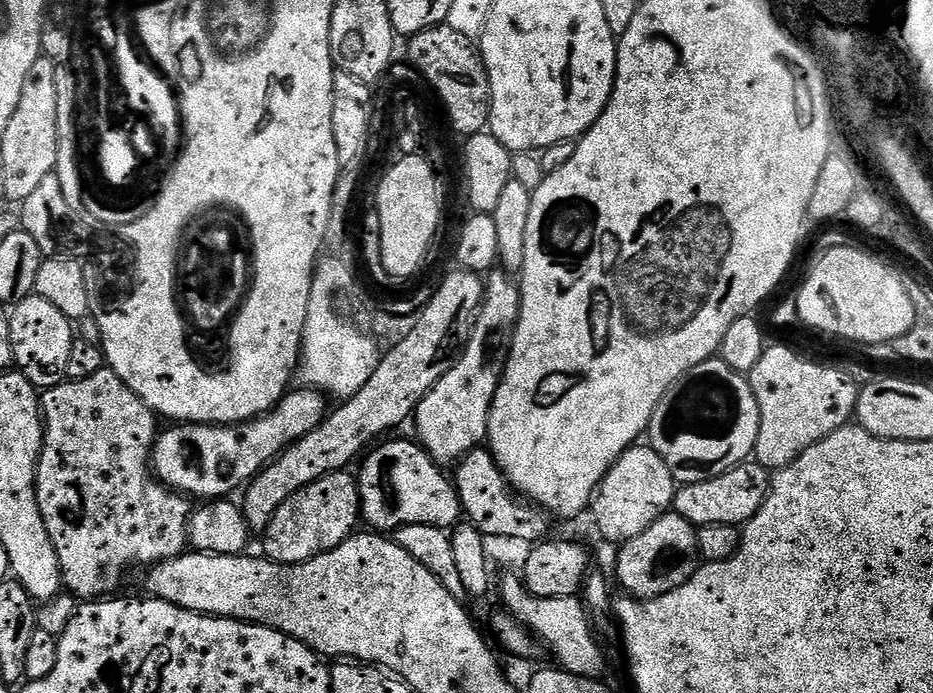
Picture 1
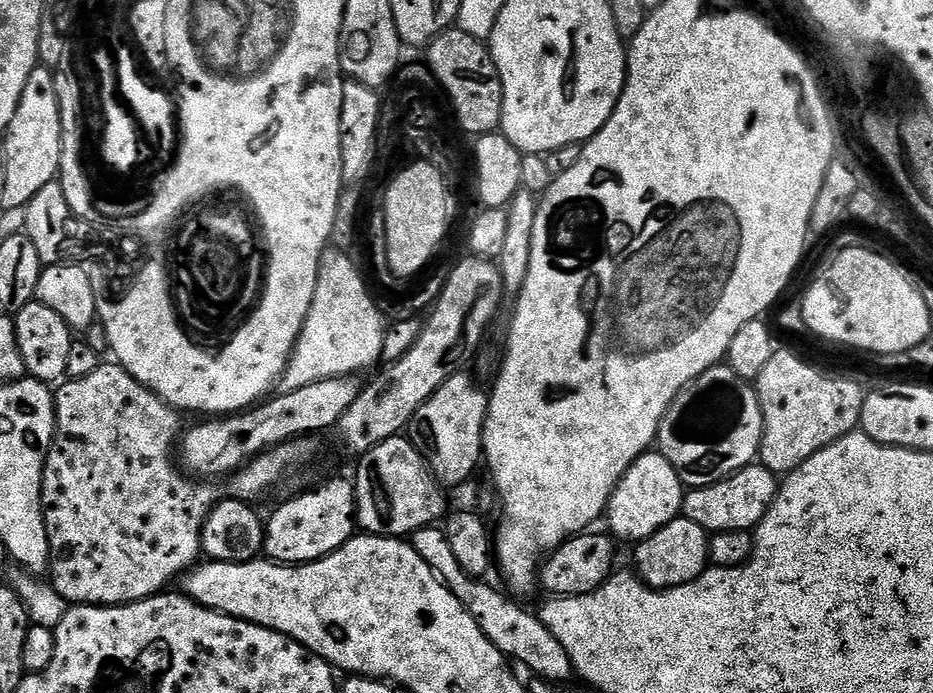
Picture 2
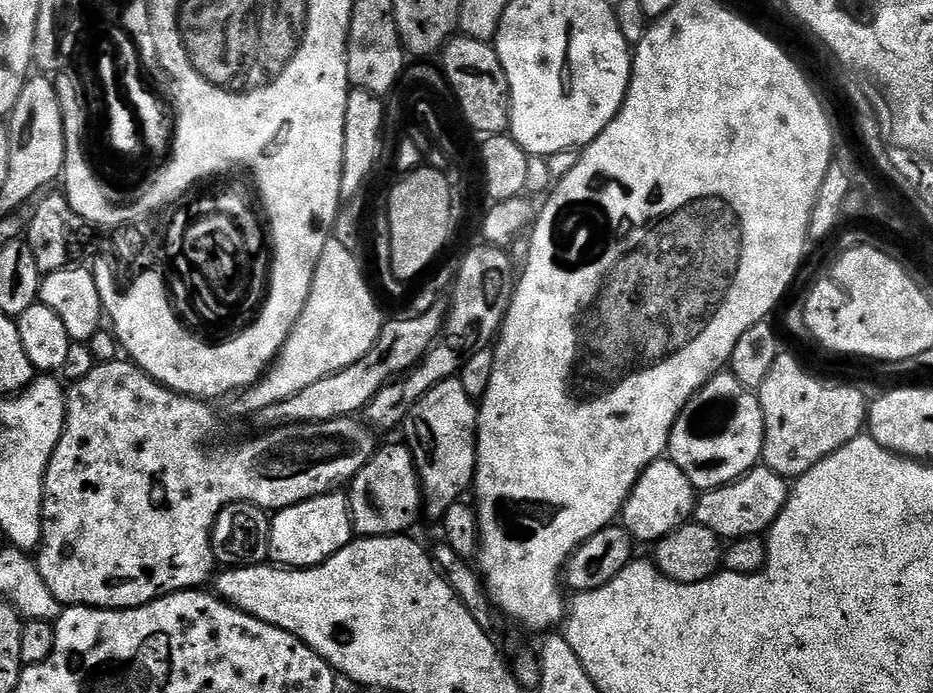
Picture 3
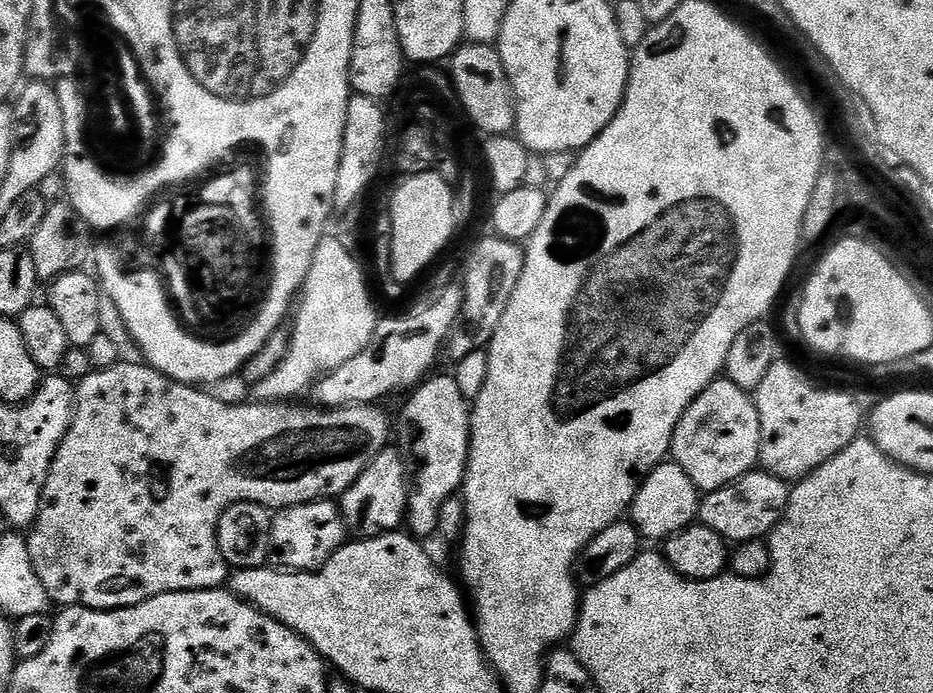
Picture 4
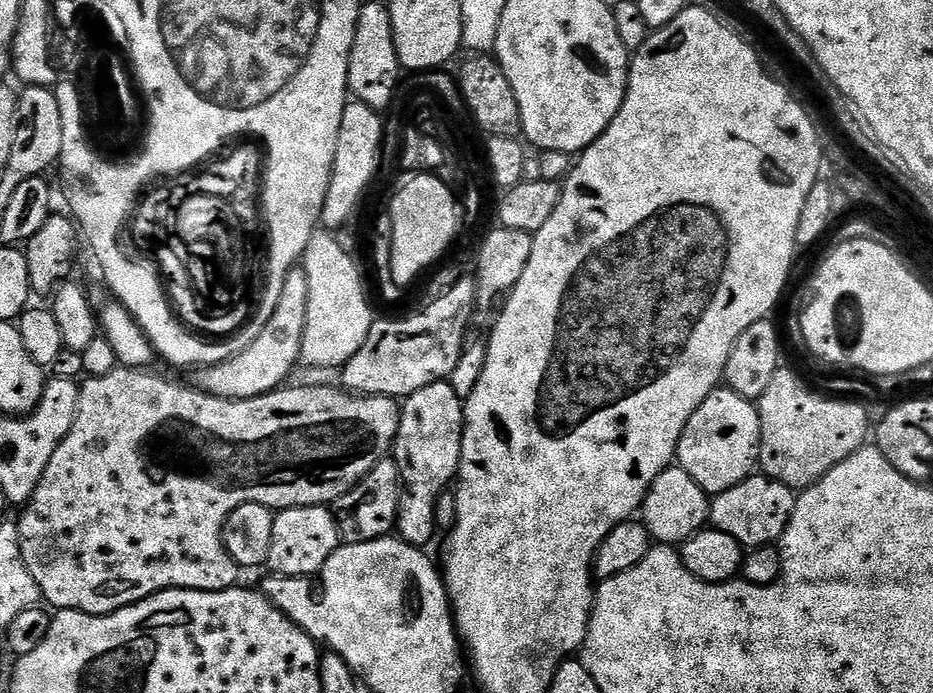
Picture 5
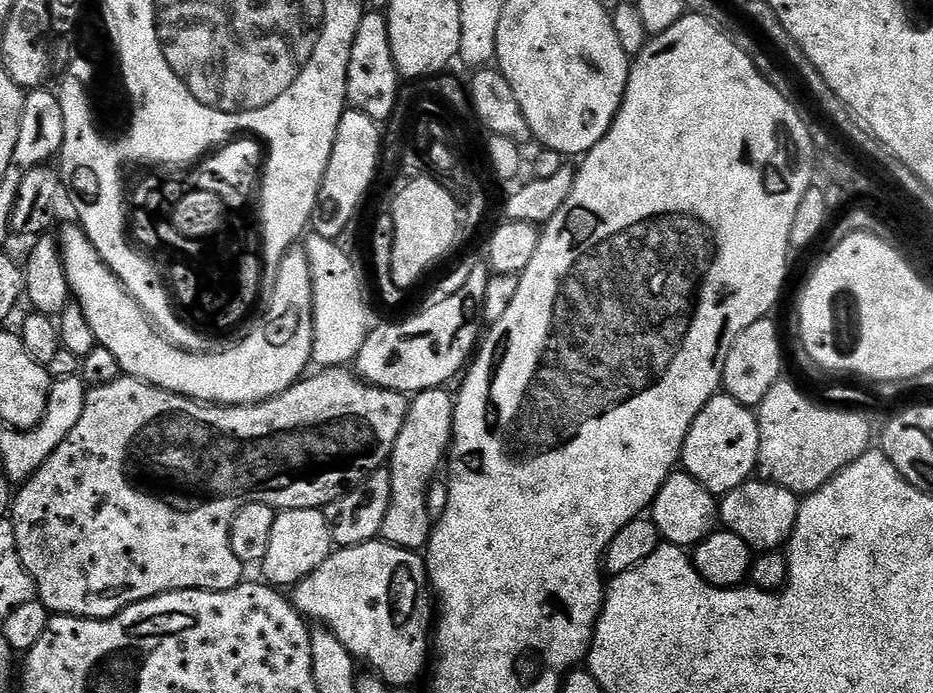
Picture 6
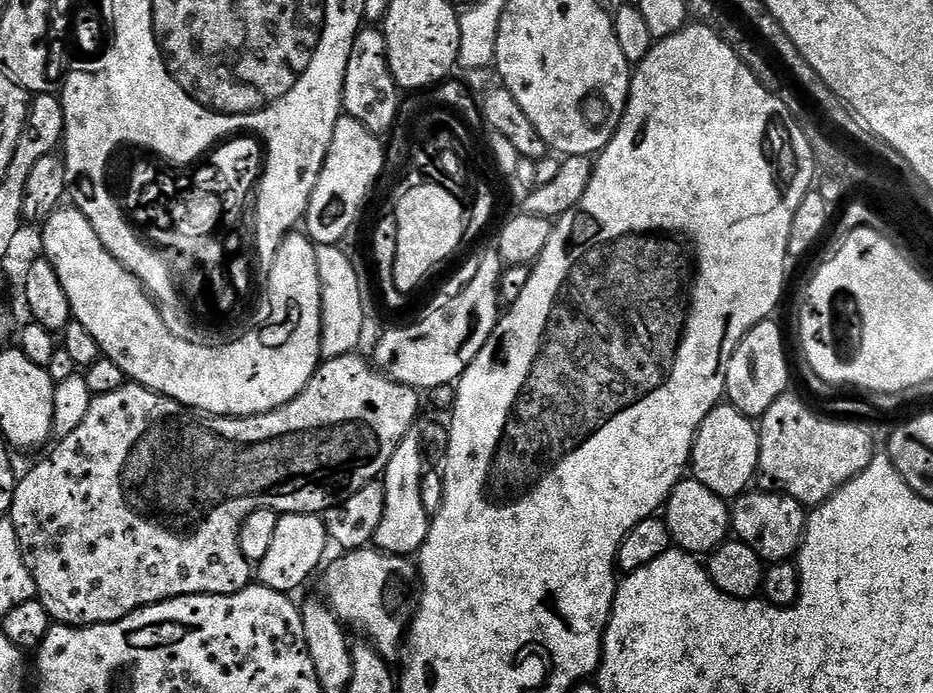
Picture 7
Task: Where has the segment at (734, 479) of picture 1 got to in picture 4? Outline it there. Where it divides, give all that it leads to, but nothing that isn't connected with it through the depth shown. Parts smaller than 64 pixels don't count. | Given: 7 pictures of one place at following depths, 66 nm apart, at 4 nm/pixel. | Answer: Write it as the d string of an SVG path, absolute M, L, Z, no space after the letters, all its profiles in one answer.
M753 470L733 484L707 493L701 499L698 520L733 545L745 544L747 540L764 540L784 517L789 495L790 488L785 481L769 472Z

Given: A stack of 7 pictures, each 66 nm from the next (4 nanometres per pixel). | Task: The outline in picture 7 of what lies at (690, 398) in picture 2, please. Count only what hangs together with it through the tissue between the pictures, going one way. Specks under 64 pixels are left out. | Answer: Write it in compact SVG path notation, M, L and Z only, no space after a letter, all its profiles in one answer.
M721 402L702 422L696 432L690 461L691 475L714 494L735 498L749 491L751 482L758 476L760 466L760 433L753 417L744 416L733 404Z

